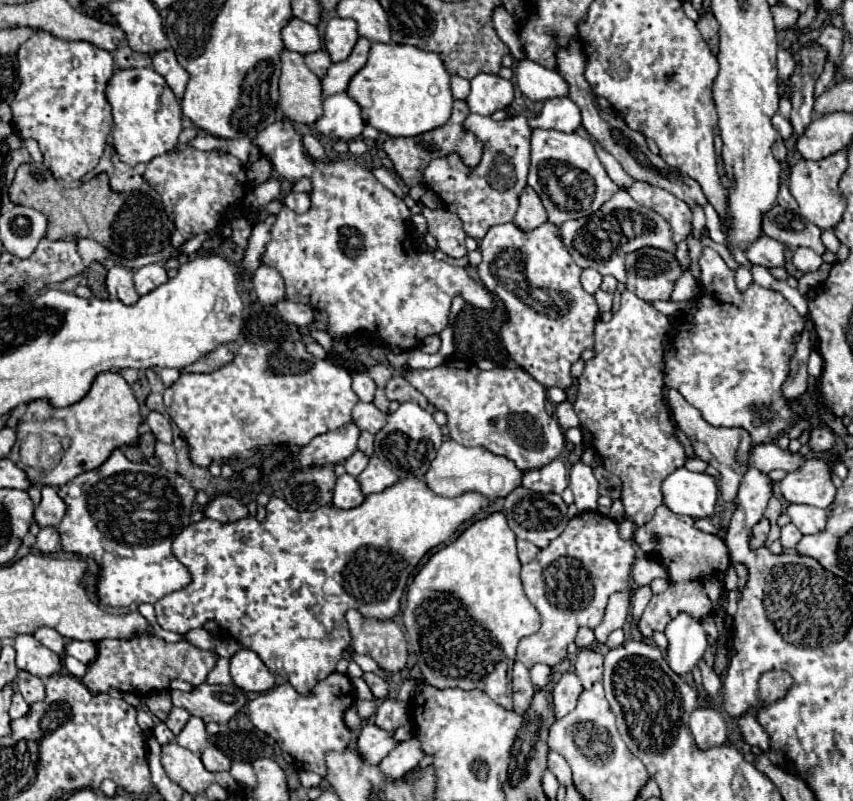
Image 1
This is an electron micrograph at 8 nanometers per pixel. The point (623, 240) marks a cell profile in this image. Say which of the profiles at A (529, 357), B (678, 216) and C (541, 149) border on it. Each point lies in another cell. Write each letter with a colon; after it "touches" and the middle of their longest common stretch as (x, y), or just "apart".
A: touches (567, 250)
B: touches (653, 211)
C: touches (593, 212)

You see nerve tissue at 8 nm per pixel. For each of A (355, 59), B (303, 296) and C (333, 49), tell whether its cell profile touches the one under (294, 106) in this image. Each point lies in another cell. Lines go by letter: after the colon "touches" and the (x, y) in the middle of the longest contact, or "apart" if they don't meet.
A: touches (321, 89)
B: touches (290, 120)
C: apart

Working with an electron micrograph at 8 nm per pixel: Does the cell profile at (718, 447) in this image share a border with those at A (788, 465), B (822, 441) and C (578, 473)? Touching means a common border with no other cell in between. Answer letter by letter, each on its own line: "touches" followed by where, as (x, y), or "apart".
A: touches (749, 456)
B: apart
C: apart

